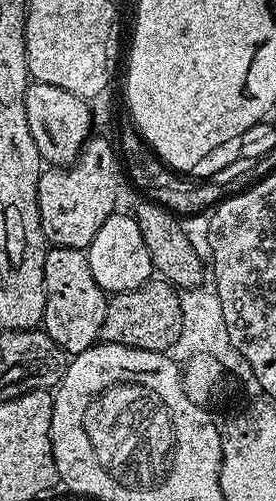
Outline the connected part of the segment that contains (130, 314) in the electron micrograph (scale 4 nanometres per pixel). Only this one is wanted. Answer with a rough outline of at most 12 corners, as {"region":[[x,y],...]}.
{"region":[[166,280],[114,295],[100,339],[170,351],[180,291]]}

